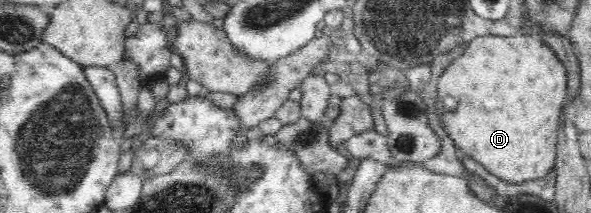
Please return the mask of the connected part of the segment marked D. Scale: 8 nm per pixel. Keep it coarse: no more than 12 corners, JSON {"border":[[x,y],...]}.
{"border":[[475,36],[438,77],[456,148],[513,183],[553,170],[566,67]]}

